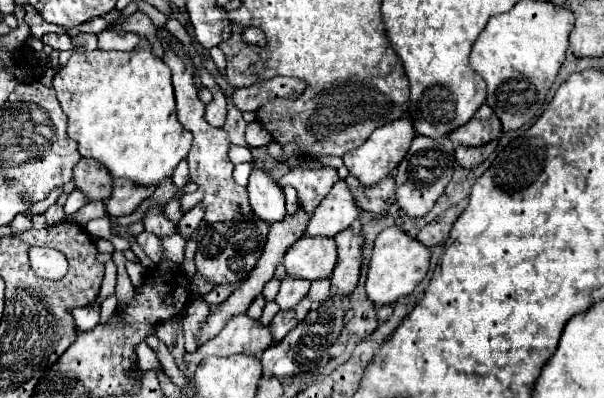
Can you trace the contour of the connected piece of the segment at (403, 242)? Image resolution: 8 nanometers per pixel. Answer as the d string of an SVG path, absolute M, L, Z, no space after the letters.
M392 226L380 232L374 244L368 280L366 280L366 292L372 298L374 304L394 304L400 298L414 292L414 288L424 280L430 268L430 248L420 244L416 238L408 236L402 228Z

